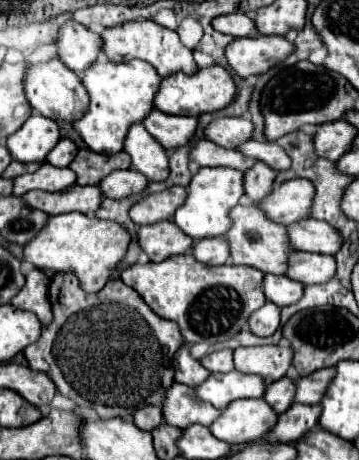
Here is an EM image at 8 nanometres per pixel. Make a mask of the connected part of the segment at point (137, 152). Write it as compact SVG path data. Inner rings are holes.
M133 123L127 131L123 151L131 157L131 167L143 173L149 181L165 181L169 175L167 151L143 129L141 123Z

